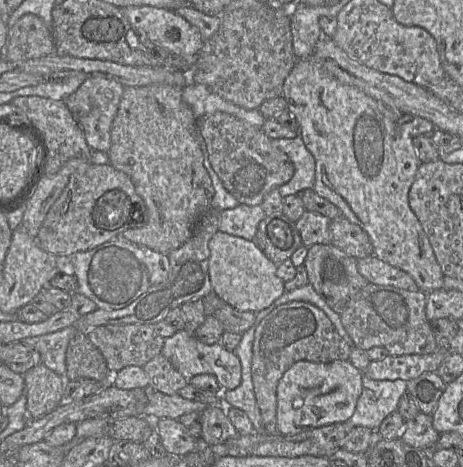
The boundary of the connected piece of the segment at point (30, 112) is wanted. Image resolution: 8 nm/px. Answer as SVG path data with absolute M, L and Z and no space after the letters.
M27 96L17 97L10 103L22 110L26 119L44 134L49 148L46 175L54 175L66 161L72 158L91 157L93 150L87 144L83 130L63 100Z

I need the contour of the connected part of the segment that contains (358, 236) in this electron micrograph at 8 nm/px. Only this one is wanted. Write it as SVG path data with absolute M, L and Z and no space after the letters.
M344 217L331 220L330 243L357 260L373 254L367 233Z

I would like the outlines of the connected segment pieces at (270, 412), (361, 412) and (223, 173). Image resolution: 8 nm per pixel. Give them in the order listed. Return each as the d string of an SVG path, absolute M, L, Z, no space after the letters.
M292 301L275 307L257 325L252 345L251 375L253 390L260 409L265 432L279 434L276 424L277 385L284 372L301 360L315 363L328 363L335 360L349 360L351 347L339 335L327 315L318 307L302 301Z
M362 375L362 392L349 422L353 426L367 427L372 431L368 450L371 451L383 438L377 430L382 421L398 409L400 398L407 393L408 381L373 380Z
M224 112L204 115L197 120L210 164L224 188L239 204L261 205L265 195L287 183L294 175L289 157L272 145L262 129Z

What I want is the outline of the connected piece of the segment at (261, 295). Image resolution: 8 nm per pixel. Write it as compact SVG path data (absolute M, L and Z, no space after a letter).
M217 231L210 238L208 246L212 292L233 308L259 312L285 292L285 282L276 275L277 265L264 255L255 241Z

